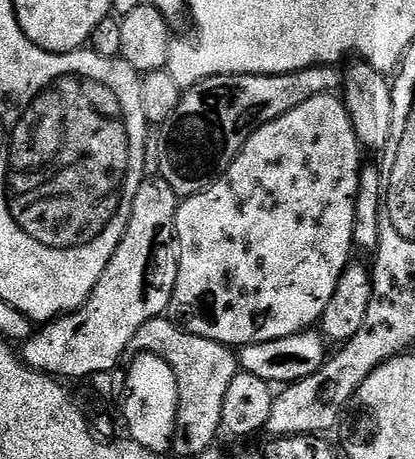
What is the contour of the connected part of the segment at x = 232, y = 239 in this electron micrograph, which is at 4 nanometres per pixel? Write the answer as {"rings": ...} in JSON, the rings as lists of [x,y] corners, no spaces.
{"rings":[[[328,91],[313,95],[311,99],[305,99],[305,103],[301,103],[299,107],[293,107],[291,111],[285,111],[280,117],[255,128],[230,167],[224,169],[200,193],[180,200],[175,216],[175,230],[179,236],[179,266],[171,304],[173,313],[176,313],[174,316],[182,322],[188,333],[220,341],[223,345],[242,347],[251,345],[254,341],[285,339],[289,335],[310,330],[322,322],[325,307],[329,307],[333,291],[337,291],[337,283],[352,260],[351,249],[353,250],[355,245],[355,200],[359,190],[359,175],[363,172],[365,164],[365,153],[357,139],[357,131],[347,110],[347,102],[342,96],[334,97],[333,94],[334,92]]]}

